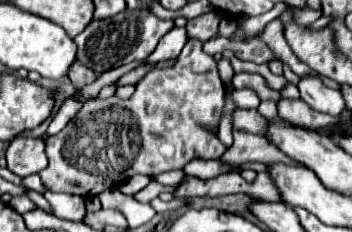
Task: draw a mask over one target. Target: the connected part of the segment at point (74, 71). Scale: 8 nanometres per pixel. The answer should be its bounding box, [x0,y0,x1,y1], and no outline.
[69,61,97,89]

